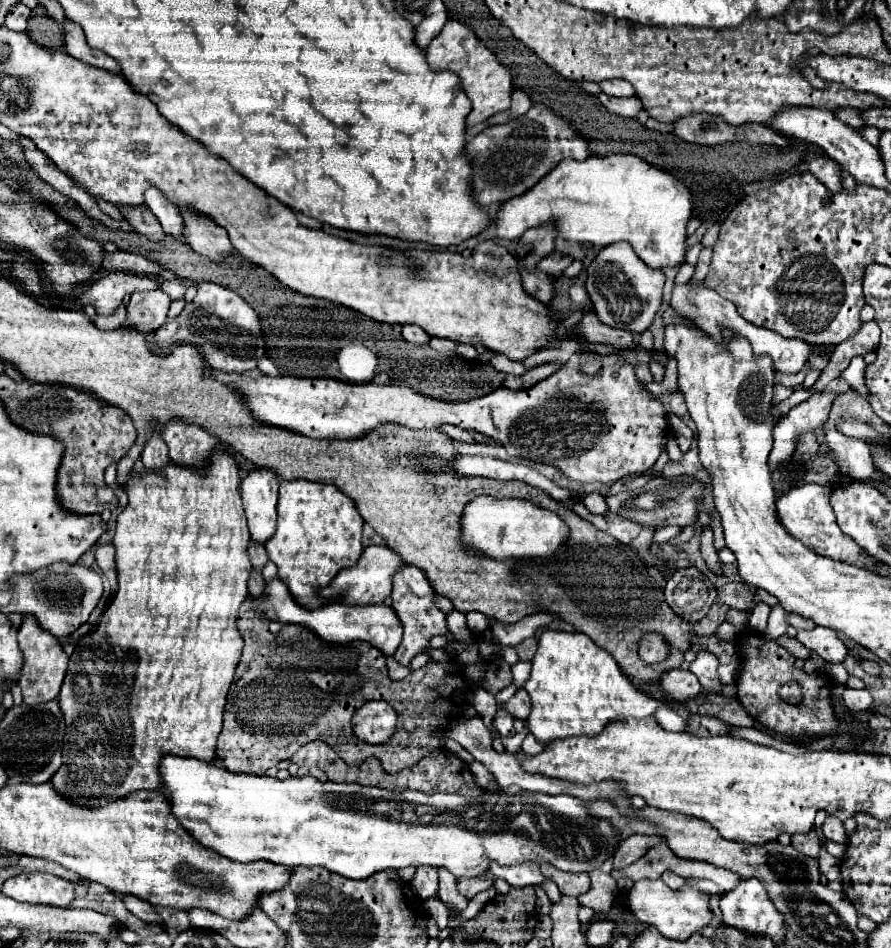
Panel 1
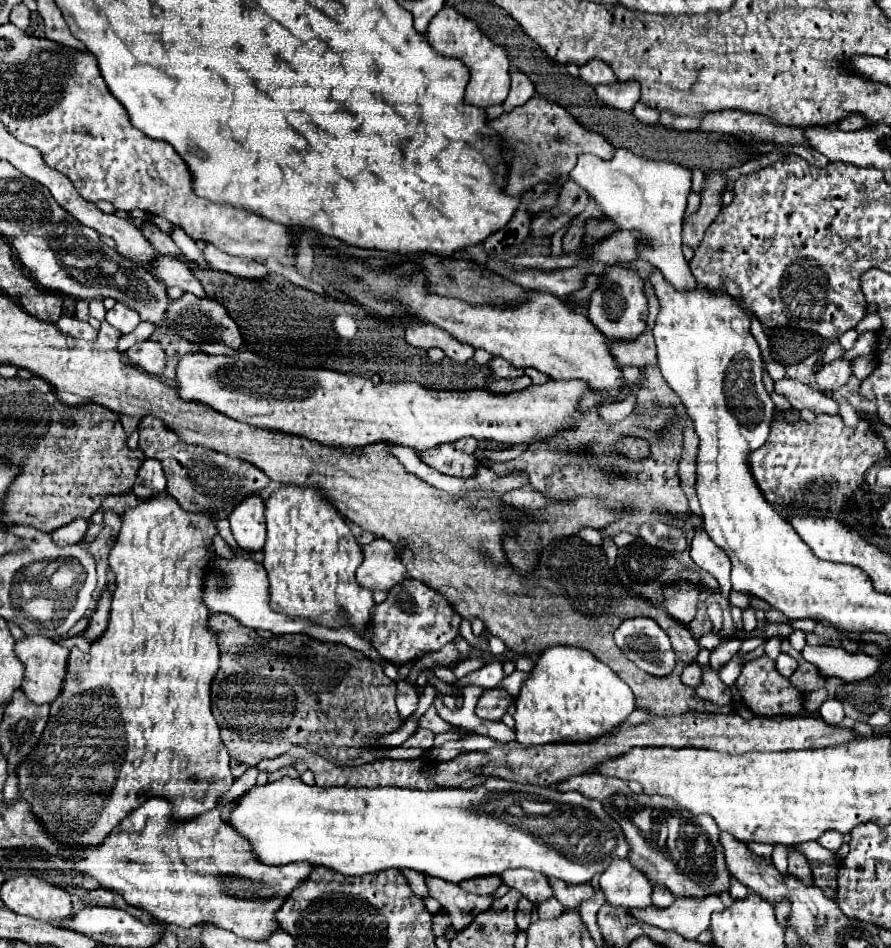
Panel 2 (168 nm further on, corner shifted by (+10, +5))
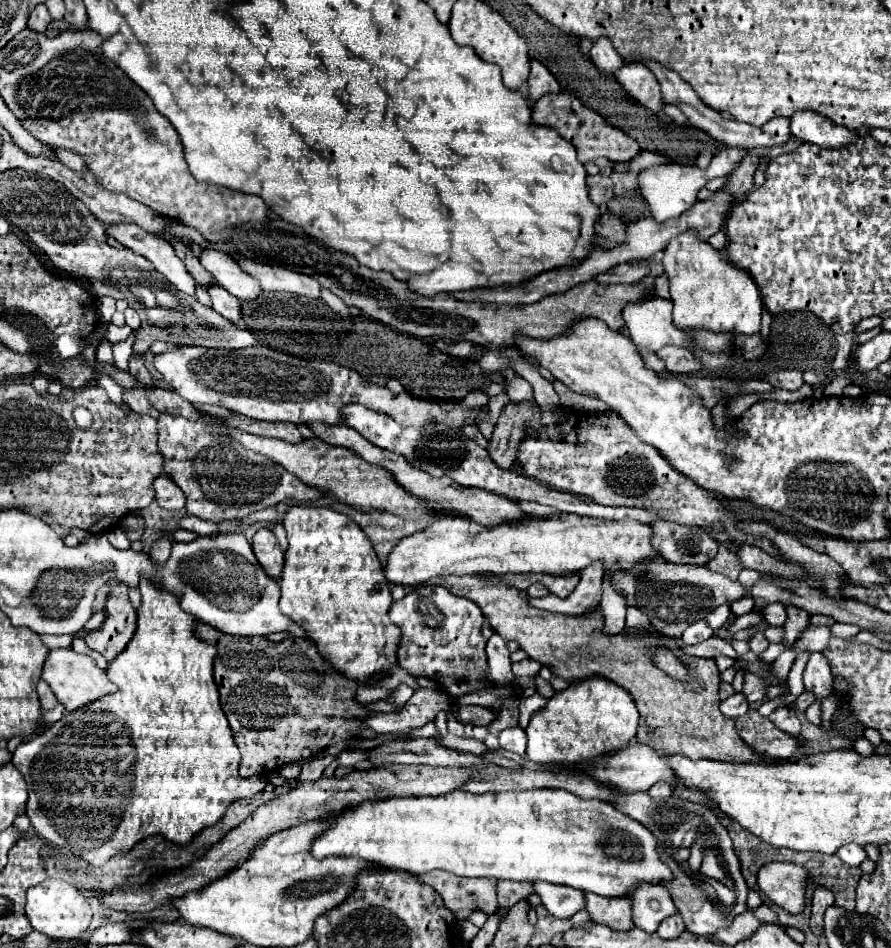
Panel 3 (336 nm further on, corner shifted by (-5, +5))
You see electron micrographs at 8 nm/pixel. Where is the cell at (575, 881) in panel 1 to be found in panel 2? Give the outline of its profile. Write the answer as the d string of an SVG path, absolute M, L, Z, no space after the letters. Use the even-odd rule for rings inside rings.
M549 878L549 884L553 888L553 896L567 908L573 910L579 906L579 902L583 902L585 898L593 896L593 888L591 884L569 884L569 882L561 882L557 878Z

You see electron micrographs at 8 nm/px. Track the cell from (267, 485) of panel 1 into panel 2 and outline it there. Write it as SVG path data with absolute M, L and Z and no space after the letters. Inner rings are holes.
M249 494L231 516L231 530L243 550L261 550L265 544L265 504L259 494Z

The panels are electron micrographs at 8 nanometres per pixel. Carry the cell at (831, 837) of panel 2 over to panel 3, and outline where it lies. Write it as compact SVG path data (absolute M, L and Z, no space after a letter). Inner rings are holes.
M856 844L842 846L836 854L838 854L838 858L840 858L842 862L846 862L848 866L860 866L860 864L868 858L866 852L864 852L864 848L862 848L862 846L856 846Z

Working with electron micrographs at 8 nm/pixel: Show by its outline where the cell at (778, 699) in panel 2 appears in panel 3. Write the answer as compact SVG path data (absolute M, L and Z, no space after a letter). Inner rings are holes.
M781 707L776 709L776 712L770 714L770 720L776 728L783 732L798 737L801 732L801 722L797 717L794 709L789 707Z

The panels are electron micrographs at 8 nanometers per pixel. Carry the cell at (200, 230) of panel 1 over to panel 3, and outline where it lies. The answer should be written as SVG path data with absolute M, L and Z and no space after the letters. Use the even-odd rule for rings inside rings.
M236 258L236 262L238 260L240 266L248 270L248 274L254 274L262 290L282 290L282 292L308 296L308 298L320 298L320 284L312 276L298 274L282 266L260 266L256 262L248 262L246 258Z

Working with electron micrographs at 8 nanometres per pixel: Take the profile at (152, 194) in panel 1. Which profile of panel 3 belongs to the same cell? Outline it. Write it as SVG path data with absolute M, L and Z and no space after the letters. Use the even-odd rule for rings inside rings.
M202 250L200 262L232 296L240 300L256 300L262 294L260 282L246 274L230 254L218 250Z

